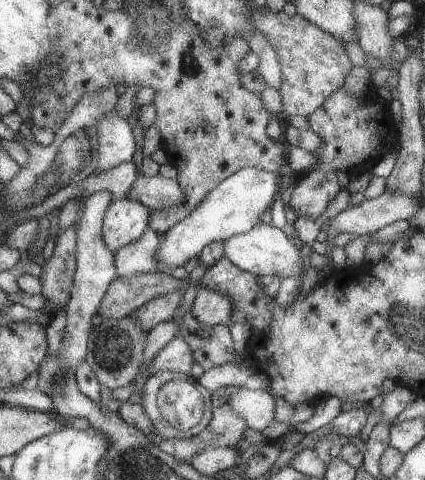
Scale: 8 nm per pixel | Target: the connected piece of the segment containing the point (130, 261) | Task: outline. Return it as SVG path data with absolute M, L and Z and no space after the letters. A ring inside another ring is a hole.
M147 228L135 242L115 250L113 255L117 276L147 272L155 273L155 270L157 270L155 254L159 239L158 233Z

